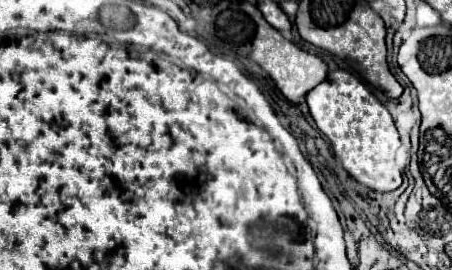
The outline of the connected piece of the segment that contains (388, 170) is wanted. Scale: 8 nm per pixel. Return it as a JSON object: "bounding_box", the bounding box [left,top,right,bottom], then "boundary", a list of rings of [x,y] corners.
{"bounding_box":[305,69,401,191],"boundary":[[[337,69],[331,71],[327,75],[325,81],[321,81],[315,89],[311,89],[305,97],[307,105],[309,105],[309,113],[315,119],[315,125],[319,127],[319,131],[333,143],[333,151],[337,161],[343,165],[343,169],[361,185],[373,189],[373,191],[393,191],[401,185],[401,169],[395,161],[395,153],[401,145],[399,141],[399,133],[395,129],[393,117],[387,111],[387,107],[371,93],[371,89],[353,73],[345,71],[345,69]]]}

